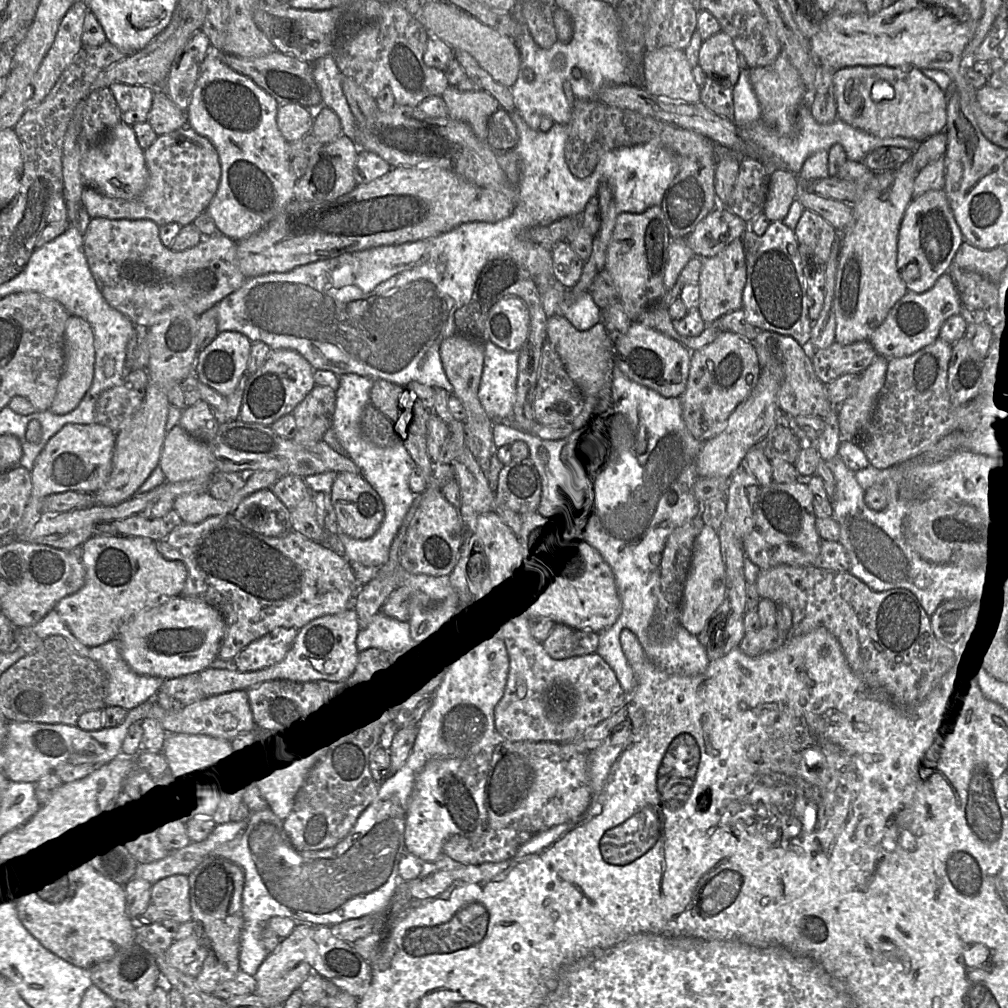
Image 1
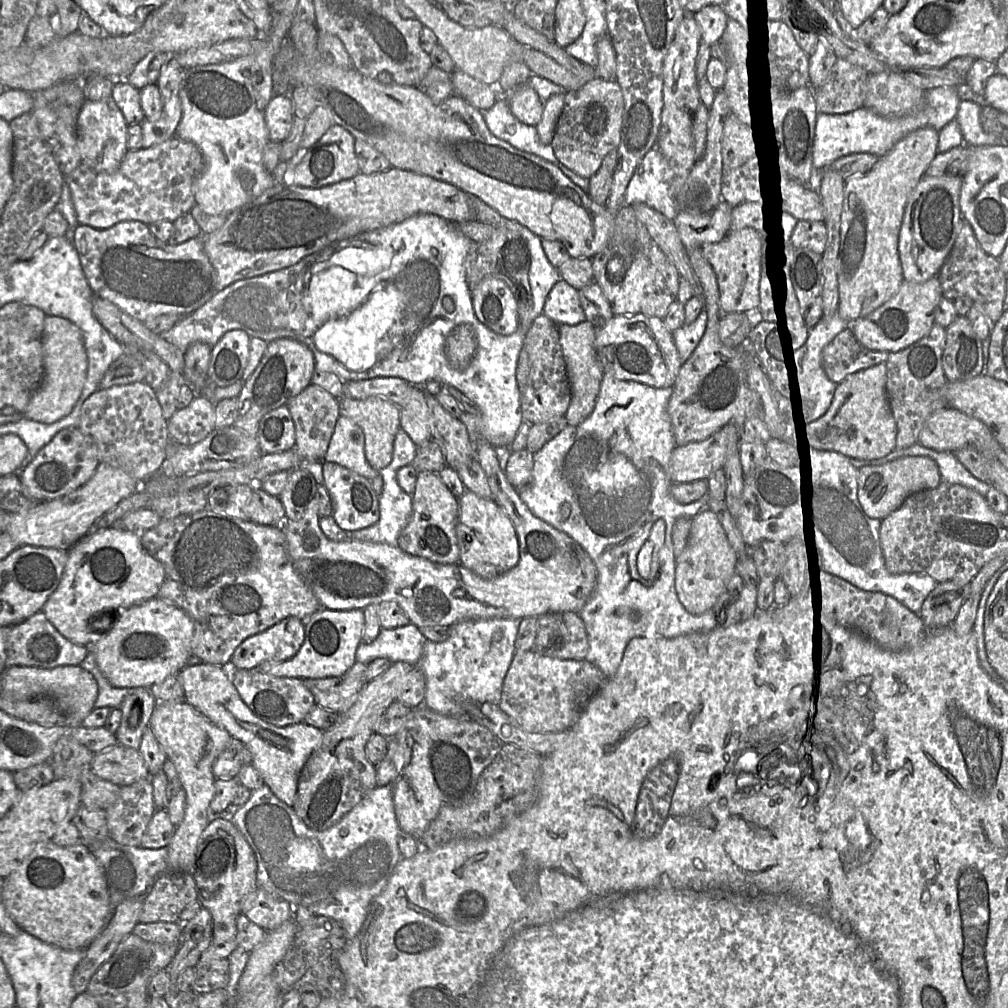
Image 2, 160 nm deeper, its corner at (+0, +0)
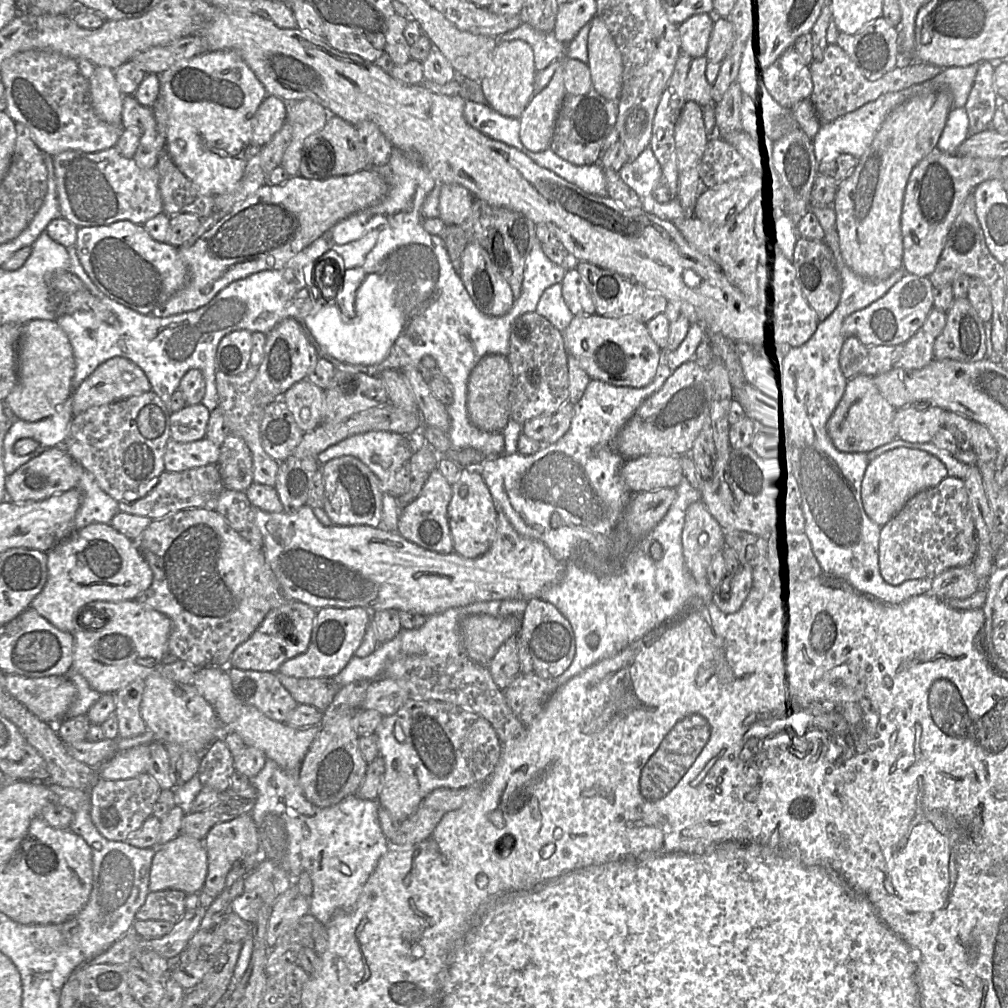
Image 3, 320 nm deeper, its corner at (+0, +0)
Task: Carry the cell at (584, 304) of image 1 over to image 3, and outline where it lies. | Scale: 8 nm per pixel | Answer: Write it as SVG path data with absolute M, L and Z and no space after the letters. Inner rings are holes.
M562 284L547 288L540 297L536 313L546 318L556 329L563 332L574 318L562 296Z

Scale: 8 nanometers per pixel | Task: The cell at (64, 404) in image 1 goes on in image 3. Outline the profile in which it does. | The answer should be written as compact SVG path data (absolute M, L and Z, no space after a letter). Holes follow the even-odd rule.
M31 320L22 325L22 333L19 341L18 347L18 365L17 365L17 374L18 374L18 382L11 393L4 400L5 405L9 406L14 415L15 419L20 419L27 422L37 422L39 420L45 419L51 415L53 415L58 407L63 404L72 394L72 379L75 373L75 359L73 354L73 349L71 343L69 341L68 336L63 331L63 329L58 325L58 323L54 320Z

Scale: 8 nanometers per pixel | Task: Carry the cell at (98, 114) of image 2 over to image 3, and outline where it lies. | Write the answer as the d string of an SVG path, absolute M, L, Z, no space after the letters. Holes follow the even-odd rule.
M95 66L88 81L96 114L111 125L121 126L124 95L116 83L114 70L105 66Z

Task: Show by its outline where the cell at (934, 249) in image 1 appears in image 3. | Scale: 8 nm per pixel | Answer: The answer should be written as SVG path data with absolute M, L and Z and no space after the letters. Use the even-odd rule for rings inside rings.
M938 148L912 170L901 215L903 267L909 274L929 277L935 270L948 233L965 199L982 182L1000 177L1001 159L949 155Z

